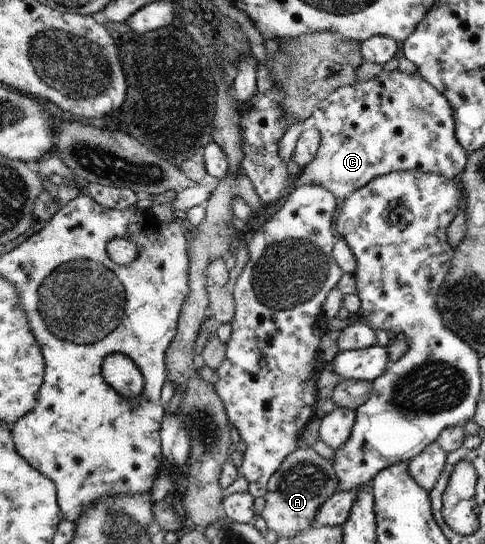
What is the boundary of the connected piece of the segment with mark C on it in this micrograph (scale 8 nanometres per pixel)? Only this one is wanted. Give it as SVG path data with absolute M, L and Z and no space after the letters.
M384 70L373 79L358 81L353 86L343 86L316 108L310 123L321 134L321 147L315 159L297 173L293 188L305 183L323 185L335 197L339 197L340 203L357 189L366 187L375 177L393 171L416 170L458 179L469 163L469 154L458 141L453 107L445 94L439 93L418 74Z

